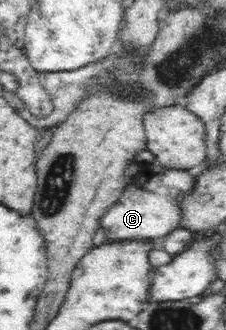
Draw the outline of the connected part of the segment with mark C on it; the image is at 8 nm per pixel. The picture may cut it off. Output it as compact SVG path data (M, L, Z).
M164 168L162 172L151 173L142 186L126 185L120 200L101 216L99 228L107 232L107 242L126 240L149 240L155 242L179 228L181 210L179 207L186 194L192 194L195 176L188 170Z

